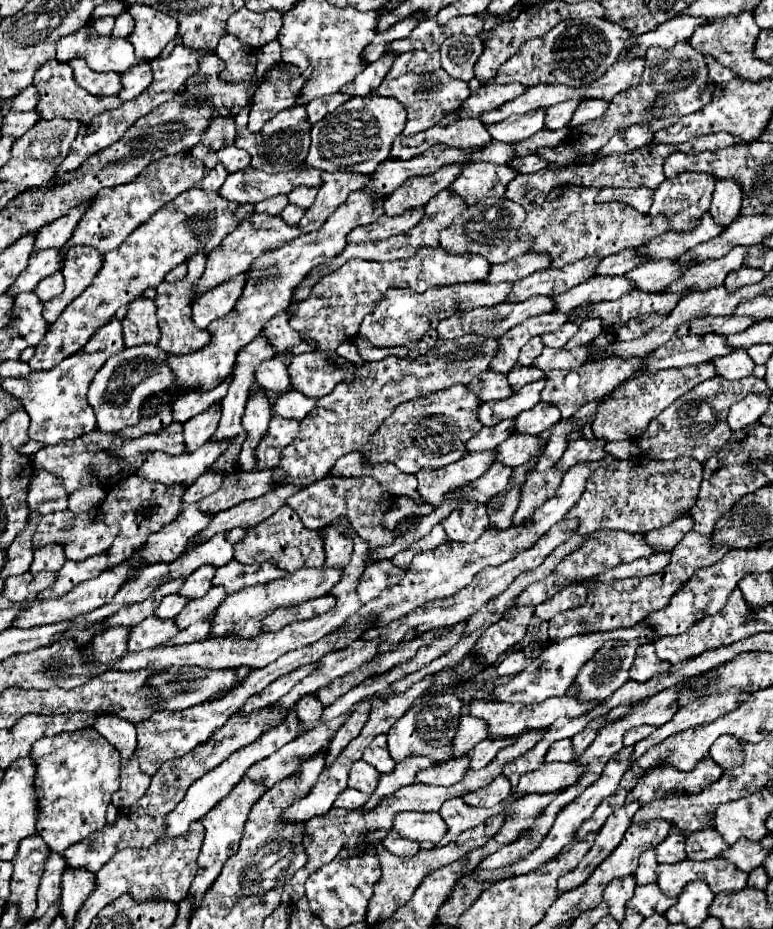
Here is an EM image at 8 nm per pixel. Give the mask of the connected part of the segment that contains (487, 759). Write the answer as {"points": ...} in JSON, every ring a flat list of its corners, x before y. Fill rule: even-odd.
{"points":[[522,734,518,736,512,736,512,738,504,738,504,740,490,740,486,738,484,742,478,742,472,750,470,750,470,768,478,770,478,768,484,768,486,764,490,764,494,760,494,756,508,744,512,744,516,738,520,738]]}

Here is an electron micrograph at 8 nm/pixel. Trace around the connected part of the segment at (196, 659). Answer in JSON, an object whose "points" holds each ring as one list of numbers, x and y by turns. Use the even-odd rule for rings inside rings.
{"points":[[346,528,346,532,354,538,354,554,350,564,344,568,342,580,330,590,336,596,336,608,330,614,306,620,306,622,294,622,292,626,286,626,278,632,260,632,256,638,252,638,252,642,244,642,244,638,210,638,204,642,192,642,192,644,182,644,182,646,162,646,162,648,152,648,152,650,142,650,142,652,128,652,124,654,124,658,120,658,120,662,116,662,116,666,112,670,124,670,124,672,136,672,136,670,164,670,168,666,202,666,202,668,238,668,238,666,252,666,252,668,262,668,268,666,270,662,274,662,278,656,282,656,284,652,290,650,298,650,302,646,308,646,320,638,324,638,326,634,332,634,334,630,338,630,348,616,356,614,356,610,360,610,360,600,356,598,356,582,360,580,360,574,364,572,366,564,366,552,368,552,368,544,364,540,360,540,356,536,356,532,352,528]]}

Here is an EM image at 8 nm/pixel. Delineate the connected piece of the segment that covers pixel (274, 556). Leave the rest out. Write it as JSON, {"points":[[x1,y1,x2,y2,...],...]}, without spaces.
{"points":[[284,504,280,510,276,510,276,514,272,514,272,518,266,518,264,522,248,528,244,542,234,548,234,558,244,564,274,560,280,568,292,574,304,566,324,566,324,542,318,530,304,528,298,514]]}

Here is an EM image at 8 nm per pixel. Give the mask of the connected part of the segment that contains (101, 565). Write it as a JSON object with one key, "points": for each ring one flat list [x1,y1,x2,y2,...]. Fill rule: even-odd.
{"points":[[94,554,92,558,86,558,86,562,66,560,66,564,62,566,56,582,40,592,40,600,64,596,76,584,90,580,90,578,96,578,106,568,106,564,108,564,108,554]]}

